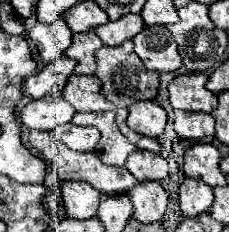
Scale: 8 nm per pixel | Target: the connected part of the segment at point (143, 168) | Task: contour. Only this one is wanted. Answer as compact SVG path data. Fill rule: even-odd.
M135 151L127 157L125 167L133 173L137 181L161 181L167 177L167 161L149 151Z

